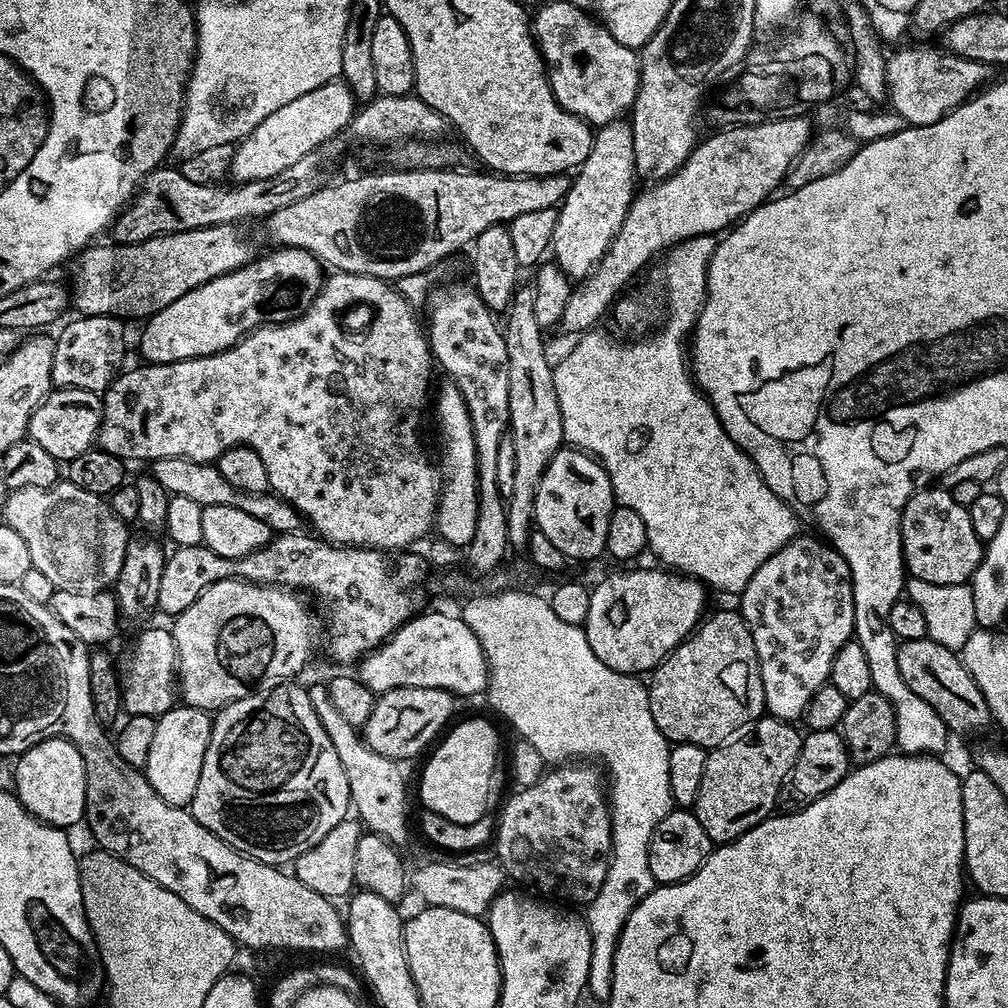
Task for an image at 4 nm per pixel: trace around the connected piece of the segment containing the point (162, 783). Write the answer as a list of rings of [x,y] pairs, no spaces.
[[[173,706],[156,721],[154,742],[150,746],[148,761],[142,769],[150,786],[166,802],[181,806],[191,805],[194,790],[198,790],[198,778],[202,774],[202,762],[212,733],[213,717],[203,708]]]

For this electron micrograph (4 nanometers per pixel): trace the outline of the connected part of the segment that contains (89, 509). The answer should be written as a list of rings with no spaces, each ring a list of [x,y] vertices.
[[[57,482],[50,488],[14,488],[4,500],[4,520],[7,527],[18,530],[26,550],[30,550],[30,562],[42,570],[56,589],[62,592],[103,592],[115,585],[122,570],[122,558],[130,539],[129,525],[117,518],[111,503],[105,497],[90,494],[67,482]]]

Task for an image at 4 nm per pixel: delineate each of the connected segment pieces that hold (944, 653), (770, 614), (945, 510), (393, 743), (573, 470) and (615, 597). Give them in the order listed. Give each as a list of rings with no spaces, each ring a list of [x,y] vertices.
[[[925,638],[899,641],[896,654],[902,682],[906,682],[918,698],[934,706],[949,733],[980,732],[987,724],[993,723],[992,712],[986,706],[986,698],[982,698],[982,690],[978,690],[974,678],[964,669],[963,659],[955,651]]]
[[[797,535],[795,540],[766,558],[738,596],[738,611],[750,626],[754,650],[758,654],[767,715],[789,722],[799,721],[817,690],[829,683],[838,650],[842,650],[844,643],[854,636],[854,590],[850,566],[846,566],[846,558],[842,558],[831,544],[812,536]]]
[[[943,486],[922,488],[908,499],[900,519],[900,537],[907,575],[938,586],[967,585],[985,552],[985,545],[974,534],[967,507],[957,504]]]
[[[395,688],[389,692],[379,693],[370,710],[370,718],[365,722],[362,729],[364,742],[370,746],[370,750],[374,750],[386,758],[405,762],[404,760],[410,759],[411,756],[418,755],[424,747],[427,749],[445,731],[446,725],[453,719],[451,716],[452,711],[456,708],[455,702],[457,703],[453,693],[441,688]]]
[[[571,446],[561,448],[550,462],[538,486],[534,502],[535,527],[569,561],[592,560],[605,551],[606,526],[614,507],[612,483],[600,461]]]
[[[655,567],[616,572],[591,589],[590,614],[582,627],[588,635],[590,650],[615,672],[651,673],[668,653],[696,631],[705,615],[706,588],[701,581],[675,570]]]

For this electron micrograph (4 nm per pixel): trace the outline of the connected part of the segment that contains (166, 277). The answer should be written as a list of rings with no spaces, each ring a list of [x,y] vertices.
[[[223,224],[185,232],[168,232],[165,236],[155,236],[137,244],[93,243],[75,257],[77,260],[76,269],[72,272],[72,292],[70,288],[71,303],[81,316],[150,317],[158,310],[170,306],[170,302],[182,298],[182,294],[233,272],[235,268],[251,264],[254,259],[252,244],[240,230],[235,224]]]

